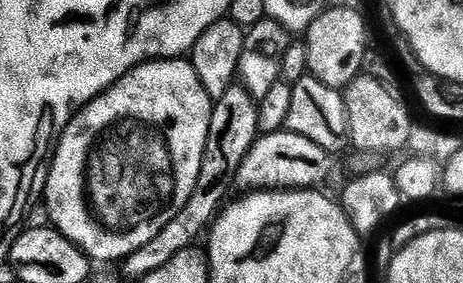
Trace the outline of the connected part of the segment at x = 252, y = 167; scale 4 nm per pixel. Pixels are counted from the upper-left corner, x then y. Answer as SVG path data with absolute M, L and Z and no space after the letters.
M287 129L269 135L260 135L250 153L236 170L237 188L244 193L312 189L328 175L332 163L329 152L323 151L314 141Z

